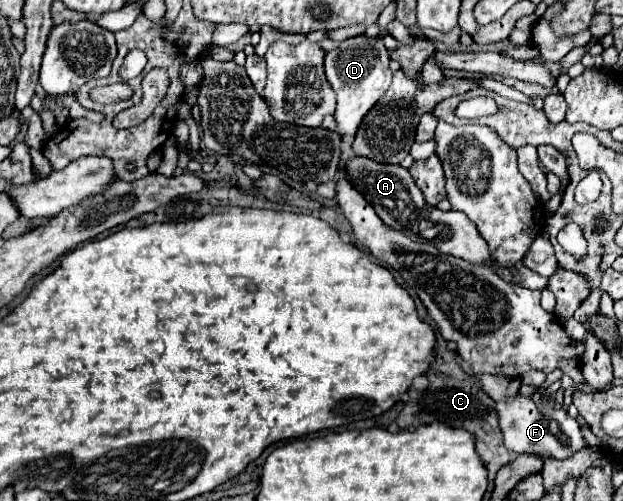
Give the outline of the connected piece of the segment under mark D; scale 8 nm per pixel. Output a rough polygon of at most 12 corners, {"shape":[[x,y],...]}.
{"shape":[[352,37],[326,53],[340,135],[392,81],[378,37]]}

